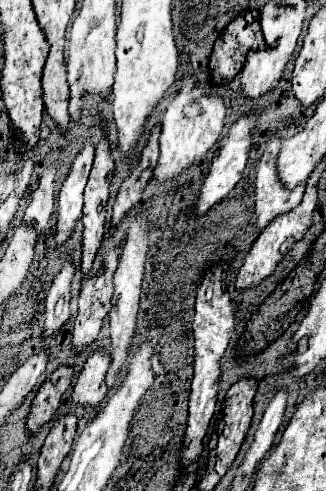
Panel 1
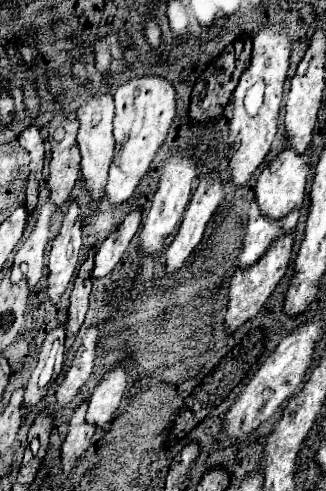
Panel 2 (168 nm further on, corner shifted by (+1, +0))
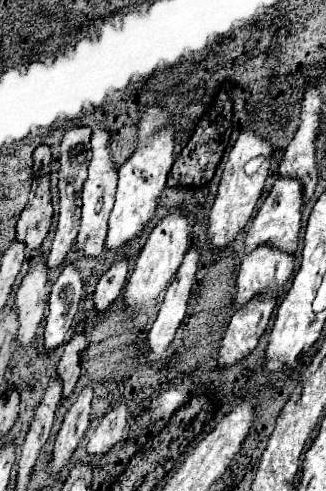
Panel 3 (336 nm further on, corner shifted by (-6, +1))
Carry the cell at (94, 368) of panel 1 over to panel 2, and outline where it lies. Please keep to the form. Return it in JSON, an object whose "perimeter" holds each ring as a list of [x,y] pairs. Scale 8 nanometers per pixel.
{"perimeter":[[[88,398],[82,400],[76,410],[72,412],[70,416],[70,422],[68,422],[68,436],[62,444],[62,466],[64,466],[64,472],[70,472],[76,458],[80,458],[88,446],[90,446],[90,438],[92,434],[96,432],[94,426],[90,426],[86,422],[86,410],[88,410]]]}

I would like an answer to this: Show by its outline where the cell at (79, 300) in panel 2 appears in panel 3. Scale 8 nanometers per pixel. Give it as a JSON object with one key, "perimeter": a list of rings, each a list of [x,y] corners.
{"perimeter":[[[73,335],[73,339],[65,345],[65,355],[59,361],[57,375],[63,381],[63,399],[67,399],[81,375],[81,353],[85,349],[85,335]]]}

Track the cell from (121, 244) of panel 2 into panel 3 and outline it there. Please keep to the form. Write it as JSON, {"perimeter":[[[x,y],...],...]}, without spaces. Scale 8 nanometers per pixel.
{"perimeter":[[[127,259],[115,263],[109,271],[105,271],[97,283],[97,289],[93,293],[93,303],[95,311],[103,313],[107,311],[115,299],[121,295],[123,287],[127,283]]]}

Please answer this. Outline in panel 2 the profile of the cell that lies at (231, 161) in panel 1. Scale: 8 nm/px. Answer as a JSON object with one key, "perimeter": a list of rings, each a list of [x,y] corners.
{"perimeter":[[[208,174],[206,178],[202,178],[202,182],[198,184],[198,188],[192,194],[192,200],[186,208],[180,230],[178,230],[174,242],[166,250],[166,270],[168,272],[174,272],[184,266],[190,252],[202,240],[206,222],[218,210],[222,198],[224,198],[222,178],[218,174]]]}

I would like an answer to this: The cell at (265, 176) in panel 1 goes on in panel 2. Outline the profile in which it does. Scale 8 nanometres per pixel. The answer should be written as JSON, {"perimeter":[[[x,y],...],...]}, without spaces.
{"perimeter":[[[256,200],[250,202],[248,228],[244,236],[244,250],[240,254],[240,266],[254,264],[266,252],[266,248],[272,244],[276,236],[286,234],[296,226],[300,214],[302,214],[302,206],[288,212],[284,220],[264,220],[264,216],[260,216],[260,210],[256,208]]]}

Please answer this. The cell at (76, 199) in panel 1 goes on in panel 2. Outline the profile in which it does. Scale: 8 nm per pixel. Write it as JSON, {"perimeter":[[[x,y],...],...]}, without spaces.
{"perimeter":[[[72,200],[64,212],[60,234],[52,240],[48,256],[48,294],[56,304],[72,280],[82,248],[82,212],[78,200]]]}

